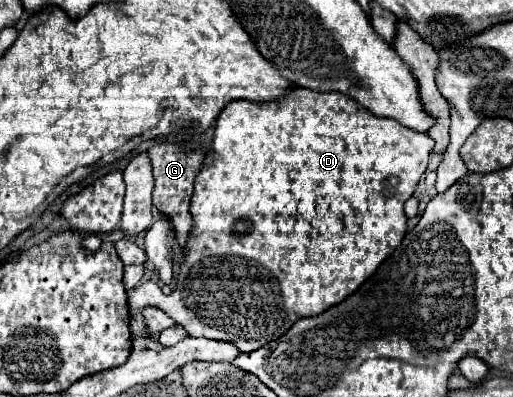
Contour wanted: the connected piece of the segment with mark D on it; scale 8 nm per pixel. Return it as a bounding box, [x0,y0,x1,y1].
[127,87,434,353]

